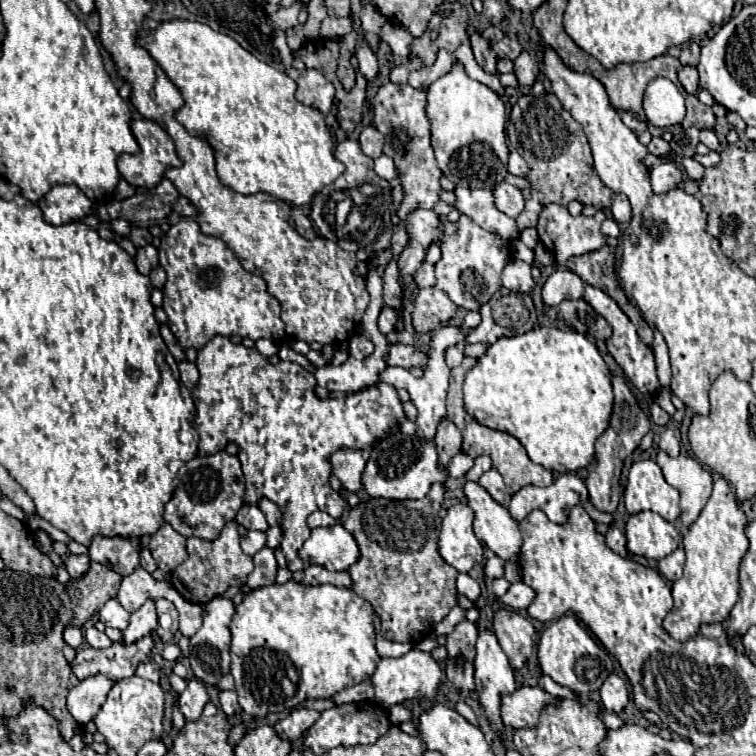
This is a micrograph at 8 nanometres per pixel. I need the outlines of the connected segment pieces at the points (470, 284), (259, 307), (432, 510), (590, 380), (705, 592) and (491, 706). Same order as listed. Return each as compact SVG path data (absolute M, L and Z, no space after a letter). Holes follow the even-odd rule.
M460 216L456 222L444 222L442 258L436 264L436 288L444 290L456 306L480 310L494 292L500 290L500 272L510 260L510 244L492 232L486 232L470 216Z
M182 218L178 224L174 224L166 236L160 242L160 266L166 270L168 280L164 284L164 312L168 314L168 326L172 334L178 338L182 348L202 348L212 336L232 336L238 334L242 338L270 338L284 342L284 324L280 320L280 304L270 292L266 290L266 282L250 274L242 268L240 260L234 256L234 252L228 248L224 240L218 240L214 236L206 236L200 232L198 224L192 218Z
M434 484L430 492L422 500L386 500L386 498L370 498L368 502L360 502L356 508L350 510L344 528L354 536L360 546L360 558L354 566L350 566L352 576L352 590L368 600L382 620L382 636L390 642L406 642L418 644L418 640L432 636L434 626L456 606L456 568L450 568L438 552L438 514L444 502L444 486ZM370 518L382 528L382 536L376 542L370 542Z
M540 326L518 336L498 338L488 346L486 354L480 356L476 366L466 374L464 408L478 424L518 438L532 462L556 474L566 474L594 460L594 442L608 428L614 404L610 378L612 374L606 362L586 336L556 326Z
M714 474L712 496L696 522L688 528L688 534L684 534L684 576L672 584L674 608L664 618L664 628L672 638L686 642L696 634L700 624L722 622L728 618L738 600L738 568L748 550L746 524L746 514L736 502L728 482L720 474Z
M480 630L474 658L474 682L480 702L490 718L492 728L502 734L504 724L500 720L500 696L516 688L514 672L502 652L498 638L492 630Z

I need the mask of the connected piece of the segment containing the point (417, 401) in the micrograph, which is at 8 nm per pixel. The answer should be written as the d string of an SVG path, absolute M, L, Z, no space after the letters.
M444 324L442 328L434 330L432 332L432 338L430 338L430 348L428 348L428 362L426 362L426 370L424 370L424 376L422 378L415 378L410 372L401 367L388 366L382 374L380 374L380 380L386 382L386 384L392 384L394 388L406 388L408 394L410 394L410 400L414 402L416 410L418 410L418 418L416 418L416 424L418 424L418 436L422 438L434 438L436 434L436 426L440 424L440 420L446 418L446 392L448 392L448 378L450 378L450 368L446 366L444 362L444 354L446 354L446 348L454 346L454 344L460 344L466 340L466 332L462 326L456 326L456 324Z

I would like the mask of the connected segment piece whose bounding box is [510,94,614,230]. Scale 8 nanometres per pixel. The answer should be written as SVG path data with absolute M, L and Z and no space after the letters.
M526 94L518 98L520 108L520 124L516 126L516 110L512 108L510 124L514 132L510 134L510 148L516 150L528 164L528 182L532 188L530 200L526 202L526 210L520 214L520 230L526 226L534 226L534 220L538 218L538 212L548 202L568 206L572 200L578 200L580 204L592 204L594 208L602 210L612 204L614 192L604 186L600 176L594 170L592 164L592 152L586 140L586 134L582 126L560 106L560 100L554 94L534 96Z

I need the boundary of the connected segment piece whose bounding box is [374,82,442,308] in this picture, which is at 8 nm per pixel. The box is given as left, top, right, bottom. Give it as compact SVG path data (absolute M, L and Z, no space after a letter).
M384 84L380 86L376 98L374 98L374 126L384 134L386 142L384 142L384 154L390 156L396 164L396 170L400 174L404 174L400 178L402 186L404 186L404 200L402 206L398 210L400 216L400 226L394 228L392 234L392 252L394 258L386 268L384 274L384 304L386 306L400 306L400 284L398 284L398 266L396 266L396 258L402 252L402 248L406 246L406 228L404 228L404 220L408 216L408 212L412 208L434 208L434 204L440 200L440 168L436 164L434 158L434 150L430 146L430 124L428 118L424 114L424 106L426 106L426 92L412 88L410 84Z

